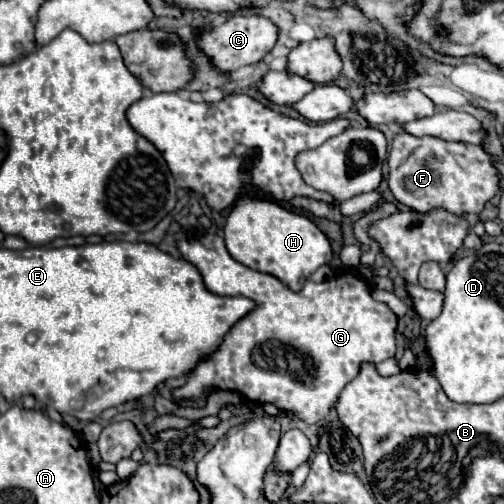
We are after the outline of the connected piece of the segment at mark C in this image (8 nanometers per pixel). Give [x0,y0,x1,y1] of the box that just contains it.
[200,16,278,74]

